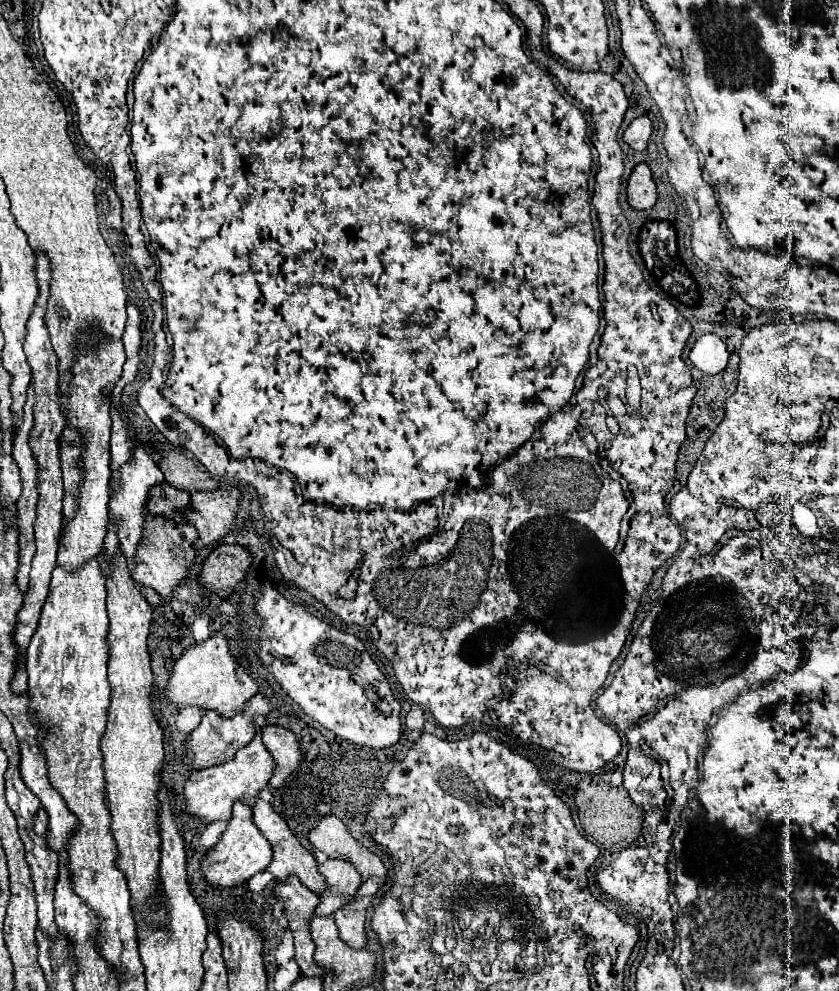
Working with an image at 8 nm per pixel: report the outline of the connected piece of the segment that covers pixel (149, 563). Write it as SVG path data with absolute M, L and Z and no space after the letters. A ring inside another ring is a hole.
M148 513L148 541L144 541L144 545L140 545L136 553L136 571L132 573L132 577L156 589L164 599L170 599L174 589L188 577L188 573L194 567L196 549L192 547L192 543L196 539L198 539L198 531L190 523L174 525L166 519L152 517Z

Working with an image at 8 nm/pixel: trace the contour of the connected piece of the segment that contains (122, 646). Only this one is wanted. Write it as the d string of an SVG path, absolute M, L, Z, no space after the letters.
M120 553L116 573L108 577L108 619L110 619L110 659L108 681L112 685L112 705L108 709L108 729L100 743L104 755L104 777L108 809L112 815L112 835L118 845L118 869L124 871L132 905L148 901L156 889L158 877L158 771L162 767L162 729L152 711L152 669L146 639L152 623L152 609L138 591L138 585L128 577L126 561Z

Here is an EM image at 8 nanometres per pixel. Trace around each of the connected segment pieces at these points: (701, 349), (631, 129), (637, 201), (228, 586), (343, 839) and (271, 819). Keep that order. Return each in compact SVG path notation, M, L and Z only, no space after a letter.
M708 333L708 335L698 337L698 341L690 349L688 357L694 363L694 367L698 367L702 373L714 375L714 373L724 371L724 367L728 365L730 351L718 335Z
M636 117L624 131L624 141L634 149L634 151L646 151L648 139L652 135L652 121L648 117Z
M640 163L634 167L630 179L628 179L628 203L634 209L652 209L656 199L658 199L658 191L656 191L656 183L652 179L652 171L646 163Z
M220 543L204 561L200 581L216 595L230 597L236 585L244 581L252 563L252 553L246 547Z
M326 815L316 829L310 831L308 841L316 851L326 853L334 859L344 859L356 867L362 877L382 875L386 877L386 867L378 855L370 853L362 843L358 843L348 827L334 815Z
M258 799L256 805L252 807L252 811L254 811L254 823L256 823L256 827L258 827L260 833L270 841L272 851L274 851L274 857L272 857L272 863L270 863L268 871L270 871L278 881L282 881L282 883L288 881L288 877L296 875L296 877L302 881L302 885L306 885L310 891L314 891L314 893L318 893L318 895L324 893L324 891L326 891L326 879L320 875L318 863L316 863L314 855L294 837L294 833L288 829L288 825L284 823L284 819L272 809L272 805L266 803L266 801L262 801L262 799Z

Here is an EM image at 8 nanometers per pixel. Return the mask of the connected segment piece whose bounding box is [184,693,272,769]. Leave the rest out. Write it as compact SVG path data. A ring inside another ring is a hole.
M256 693L248 701L246 709L240 715L234 715L234 717L220 717L220 713L216 713L216 711L206 711L202 721L200 721L200 725L186 739L188 745L186 745L184 761L192 769L202 769L202 767L210 767L210 765L232 761L232 753L236 753L240 747L244 747L244 745L248 745L252 741L254 731L256 731L254 717L256 715L268 715L270 711L272 711L272 705L262 693Z

